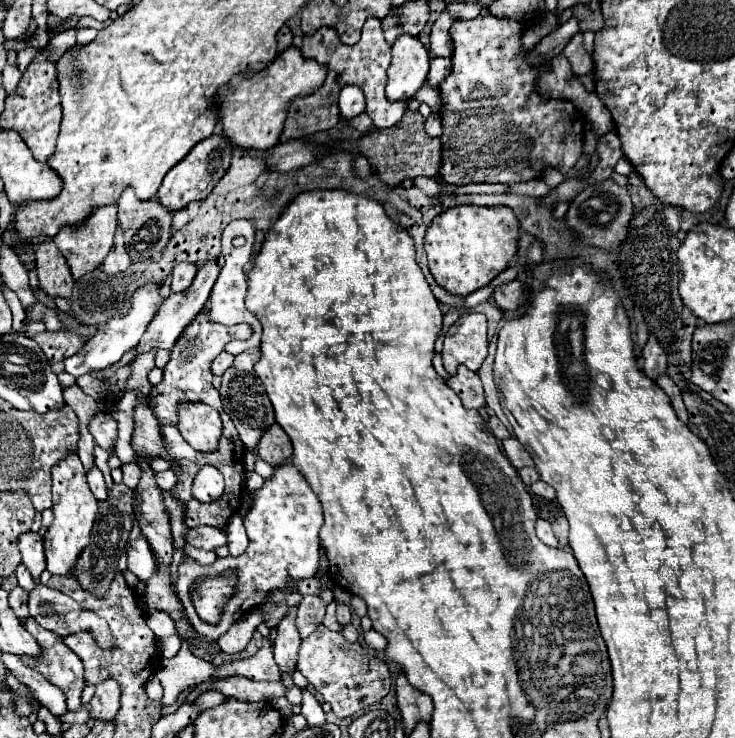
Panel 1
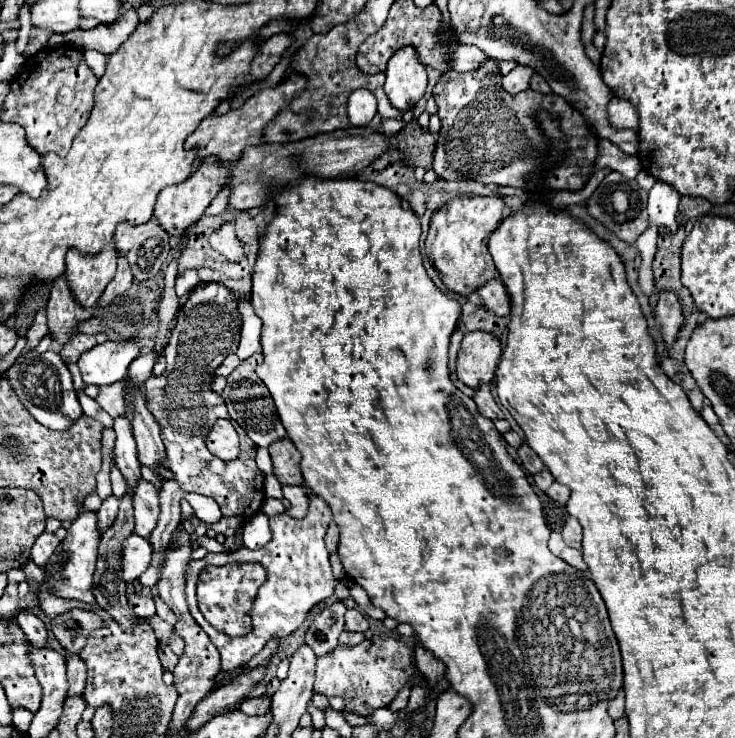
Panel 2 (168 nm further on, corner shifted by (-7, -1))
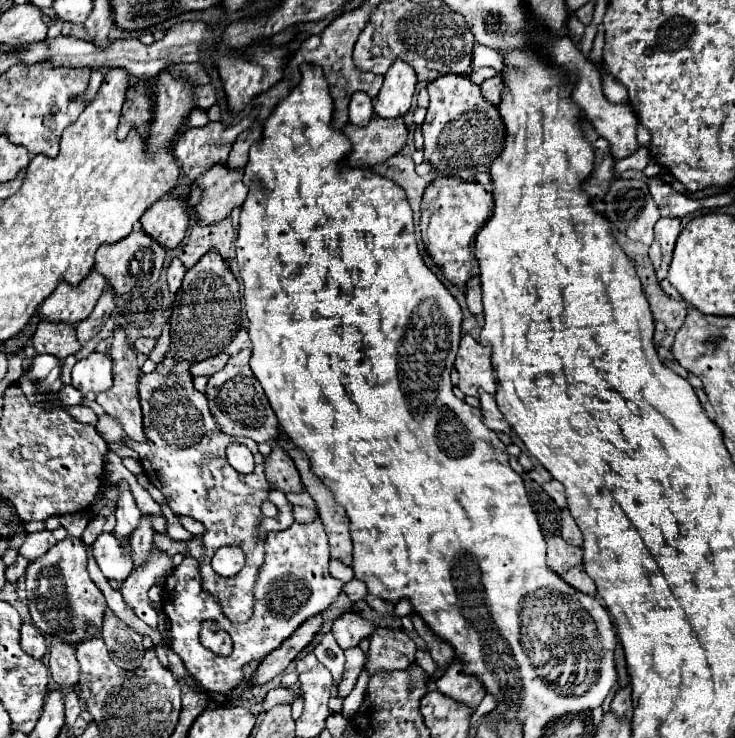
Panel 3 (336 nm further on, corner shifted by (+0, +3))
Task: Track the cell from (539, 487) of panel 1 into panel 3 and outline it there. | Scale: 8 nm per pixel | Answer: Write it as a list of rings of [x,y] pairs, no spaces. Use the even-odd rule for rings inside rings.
[[[550,479],[548,483],[544,483],[544,491],[556,501],[558,507],[566,507],[566,495],[564,495],[564,485],[556,479]]]

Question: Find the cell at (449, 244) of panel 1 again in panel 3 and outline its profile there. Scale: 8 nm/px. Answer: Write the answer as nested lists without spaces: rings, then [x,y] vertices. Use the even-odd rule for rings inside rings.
[[[440,177],[430,183],[422,197],[422,219],[420,229],[426,241],[426,251],[432,261],[442,269],[444,277],[454,283],[460,291],[466,281],[478,275],[478,263],[472,255],[474,239],[478,229],[490,219],[494,207],[494,195],[480,183],[466,183],[458,177]]]

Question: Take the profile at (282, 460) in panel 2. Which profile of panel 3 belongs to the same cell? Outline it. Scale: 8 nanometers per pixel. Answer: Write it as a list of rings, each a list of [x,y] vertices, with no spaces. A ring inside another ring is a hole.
[[[278,445],[266,457],[264,471],[266,471],[266,479],[272,489],[278,489],[282,493],[304,489],[300,481],[300,473],[296,471],[296,465],[292,463],[292,457]]]

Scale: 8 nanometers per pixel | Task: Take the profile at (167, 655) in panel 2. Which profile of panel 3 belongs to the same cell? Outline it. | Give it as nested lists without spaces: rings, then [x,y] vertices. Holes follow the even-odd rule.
[[[152,545],[152,551],[148,551],[146,563],[136,567],[128,579],[122,583],[122,597],[124,601],[134,609],[134,613],[148,623],[150,627],[157,627],[157,612],[150,607],[148,589],[156,585],[158,579],[166,579],[172,571],[172,557],[164,555],[156,545]]]

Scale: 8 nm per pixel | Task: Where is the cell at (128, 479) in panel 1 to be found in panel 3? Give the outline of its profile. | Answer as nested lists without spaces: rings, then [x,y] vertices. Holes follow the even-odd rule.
[[[142,515],[140,525],[136,527],[136,531],[132,531],[130,541],[132,541],[132,549],[134,549],[134,567],[142,565],[148,549],[152,545],[152,537],[154,537],[154,527],[152,527],[152,517],[150,515]]]

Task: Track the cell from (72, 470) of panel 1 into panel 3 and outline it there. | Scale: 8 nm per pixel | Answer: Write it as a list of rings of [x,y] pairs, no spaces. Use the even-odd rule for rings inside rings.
[[[68,537],[68,539],[58,541],[48,551],[48,555],[44,555],[44,559],[36,559],[26,567],[24,579],[26,579],[26,595],[28,595],[30,615],[32,615],[34,625],[42,633],[56,635],[62,641],[68,641],[68,643],[74,643],[74,645],[86,637],[86,631],[100,633],[102,613],[106,609],[106,599],[104,599],[104,595],[100,593],[100,589],[94,585],[94,581],[90,579],[90,575],[86,571],[86,547],[84,547],[84,543],[80,539]],[[86,623],[94,623],[94,629],[88,629]]]

